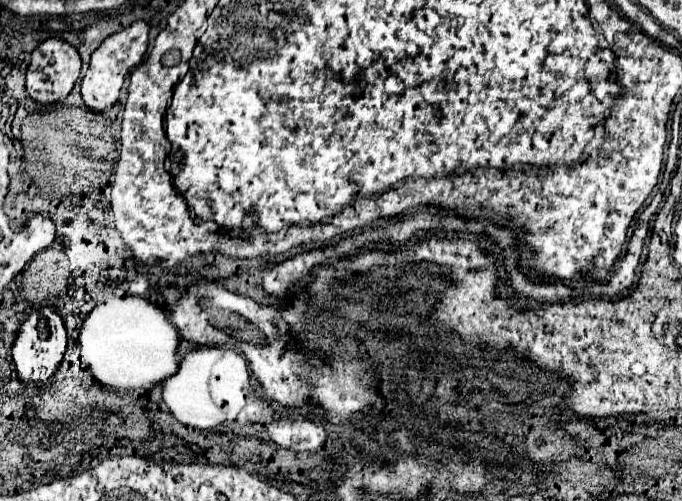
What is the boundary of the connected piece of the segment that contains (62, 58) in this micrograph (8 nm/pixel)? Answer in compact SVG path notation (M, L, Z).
M48 38L32 52L32 60L26 70L26 92L40 104L54 104L64 100L80 76L80 66L82 60L74 46L58 38Z

